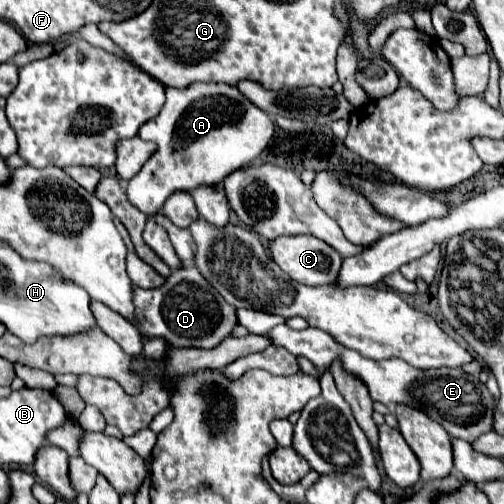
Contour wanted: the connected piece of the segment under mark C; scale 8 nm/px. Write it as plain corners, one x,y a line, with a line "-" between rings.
297,234
297,236
281,236
271,240
269,244
271,260
295,282
307,284
307,286
323,286
333,284
333,274
341,268
341,256
337,250
333,250
323,240
309,236
309,234

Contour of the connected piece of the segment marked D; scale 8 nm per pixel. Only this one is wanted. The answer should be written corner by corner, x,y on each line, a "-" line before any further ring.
179,266
157,290
135,288
133,302
137,306
137,314
141,314
141,326
137,326
137,330
149,338
159,336
173,348
219,346
239,324
235,308
229,306
217,290
213,290
197,266

